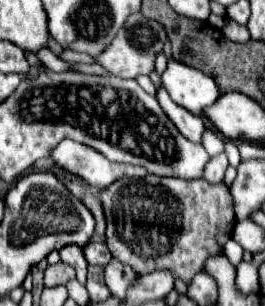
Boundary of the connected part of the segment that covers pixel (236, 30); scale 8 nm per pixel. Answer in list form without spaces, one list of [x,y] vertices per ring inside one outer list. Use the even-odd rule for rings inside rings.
[[[228,16],[224,19],[224,26],[222,28],[222,34],[225,34],[225,38],[237,42],[245,43],[249,41],[249,30],[246,26],[241,26],[235,21],[231,20]]]

